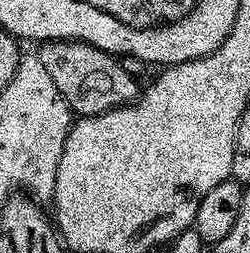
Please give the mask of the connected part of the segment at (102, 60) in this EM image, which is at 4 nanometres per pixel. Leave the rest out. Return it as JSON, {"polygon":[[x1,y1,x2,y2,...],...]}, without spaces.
{"polygon":[[44,41,37,46,36,55,40,63,44,63,49,77,52,78,52,83,56,83,56,91,64,95,64,99,78,117,95,117,97,113,119,109,121,105,131,104,140,92,140,85,134,82,137,81,135,74,129,73,115,54,93,49,90,45,83,45,80,41]]}

